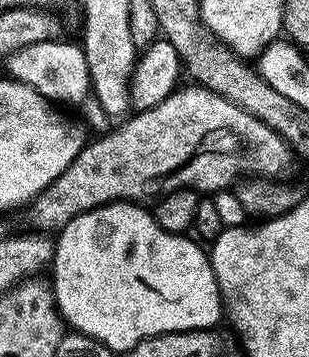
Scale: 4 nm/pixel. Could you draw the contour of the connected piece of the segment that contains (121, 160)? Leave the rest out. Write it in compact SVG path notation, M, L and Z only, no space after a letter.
M178 88L154 109L140 110L137 114L141 121L133 120L133 125L129 123L129 129L125 129L125 133L117 133L117 137L109 135L109 141L102 141L98 136L101 145L90 140L93 149L89 149L85 157L79 154L81 161L74 159L77 165L70 163L52 185L48 185L38 197L33 198L28 209L30 208L30 219L37 224L34 226L41 231L60 231L66 223L81 213L98 209L100 205L107 205L111 201L131 201L145 199L141 197L147 196L156 198L179 189L192 189L203 195L211 195L228 190L231 186L229 184L241 175L268 177L267 175L275 175L288 165L291 157L293 158L293 151L288 141L273 128L258 117L247 117L244 110L235 103L209 89L192 88Z

